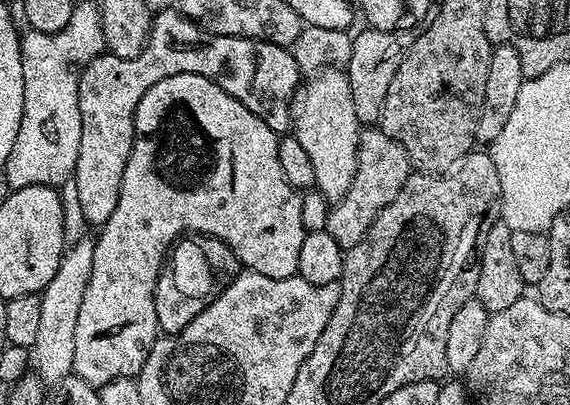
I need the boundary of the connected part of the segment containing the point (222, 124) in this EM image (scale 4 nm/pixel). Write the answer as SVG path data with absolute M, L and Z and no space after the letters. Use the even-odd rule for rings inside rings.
M170 75L162 79L162 83L154 83L146 95L138 103L132 118L132 129L136 138L130 151L130 159L126 159L126 171L122 175L122 191L118 199L118 207L114 207L114 215L106 224L99 226L100 237L95 238L93 270L90 271L89 282L86 283L86 291L82 297L81 310L78 312L78 325L74 327L74 363L72 373L75 376L86 379L86 383L94 386L102 386L114 379L123 377L135 378L142 371L146 359L150 355L152 345L156 341L160 328L158 327L158 315L154 307L154 293L156 284L160 278L160 270L164 267L169 249L185 235L194 233L206 233L210 237L216 237L222 243L234 251L244 269L252 269L258 275L270 275L270 279L286 279L297 276L298 254L302 247L302 239L306 232L302 223L303 196L287 182L282 173L278 159L278 149L281 138L258 115L254 115L238 99L226 95L222 87L218 87L210 79L202 75Z

